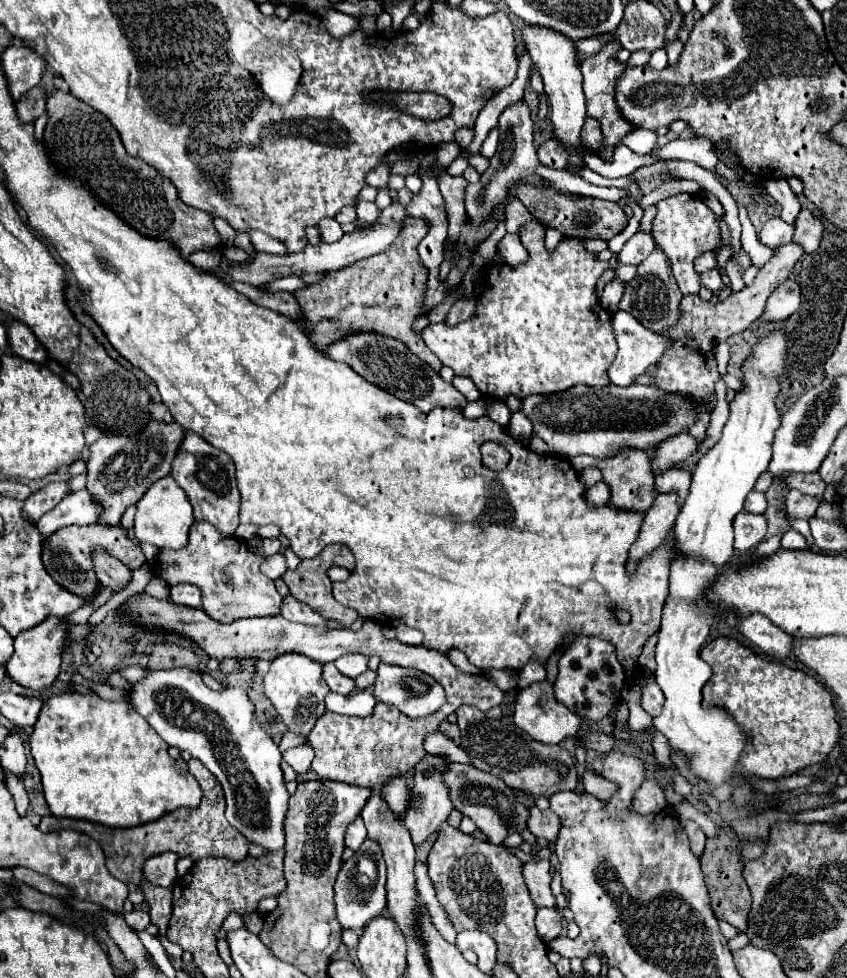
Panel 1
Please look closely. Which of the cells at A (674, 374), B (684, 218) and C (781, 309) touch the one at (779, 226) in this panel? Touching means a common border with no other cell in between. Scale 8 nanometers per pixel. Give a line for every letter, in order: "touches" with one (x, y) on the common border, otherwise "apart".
A: touches (781, 243)
B: apart
C: apart

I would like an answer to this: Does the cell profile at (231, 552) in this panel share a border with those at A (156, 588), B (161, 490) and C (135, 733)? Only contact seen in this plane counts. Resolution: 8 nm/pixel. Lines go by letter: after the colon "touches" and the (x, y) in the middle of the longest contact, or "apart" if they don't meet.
A: touches (163, 579)
B: touches (183, 546)
C: apart

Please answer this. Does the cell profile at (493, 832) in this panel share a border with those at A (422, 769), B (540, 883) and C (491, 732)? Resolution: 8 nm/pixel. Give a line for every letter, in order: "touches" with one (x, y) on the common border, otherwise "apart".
A: touches (446, 786)
B: apart
C: touches (494, 776)

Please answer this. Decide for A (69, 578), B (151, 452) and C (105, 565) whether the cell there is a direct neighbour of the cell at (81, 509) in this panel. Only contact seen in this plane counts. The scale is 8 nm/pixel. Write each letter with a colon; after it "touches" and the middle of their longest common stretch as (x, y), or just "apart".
A: touches (77, 525)
B: touches (94, 502)
C: apart

